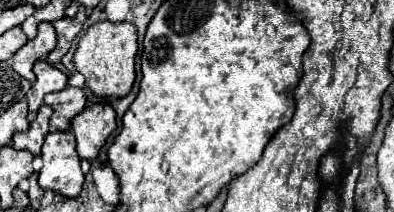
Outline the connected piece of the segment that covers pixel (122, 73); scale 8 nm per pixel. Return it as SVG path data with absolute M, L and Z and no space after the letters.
M100 21L88 27L86 33L80 37L78 49L74 53L74 65L76 71L80 71L86 77L86 87L96 97L124 97L128 95L136 79L136 69L134 69L136 51L138 51L138 37L136 37L136 27L132 23Z

